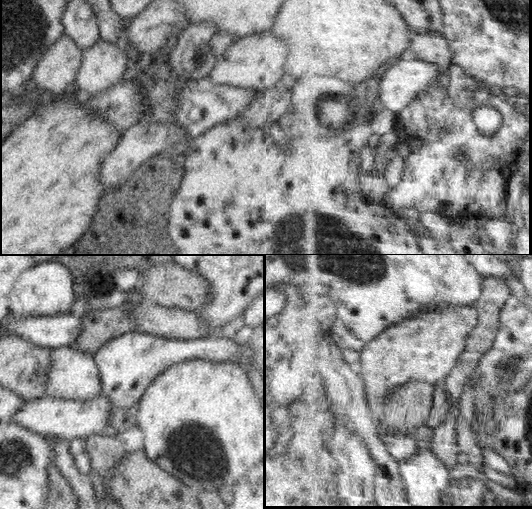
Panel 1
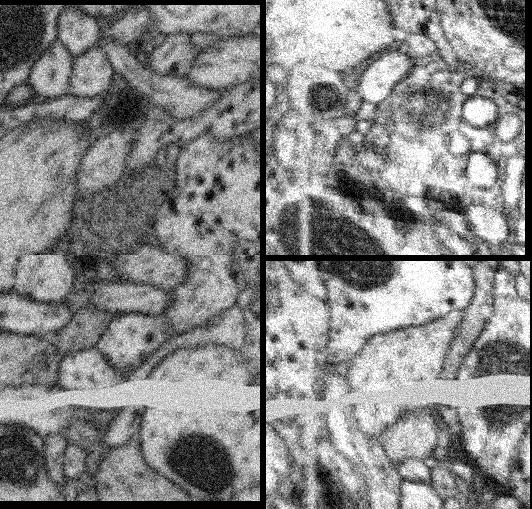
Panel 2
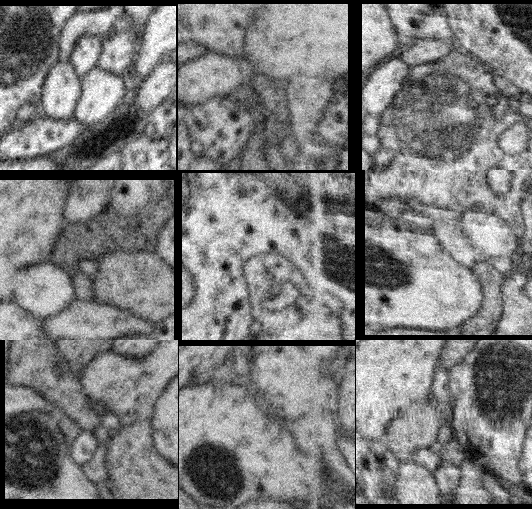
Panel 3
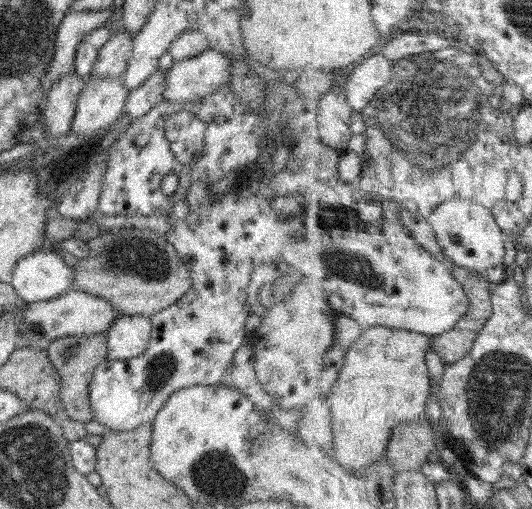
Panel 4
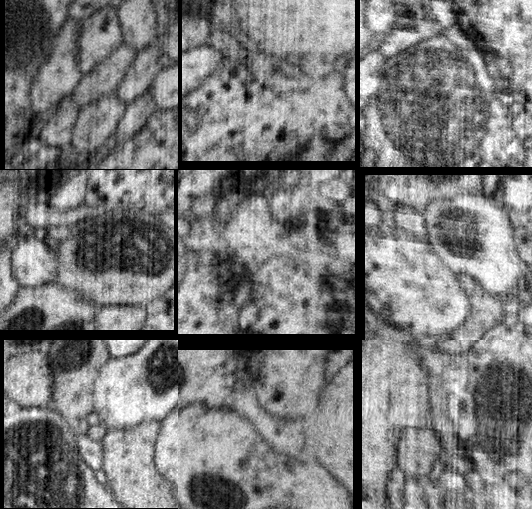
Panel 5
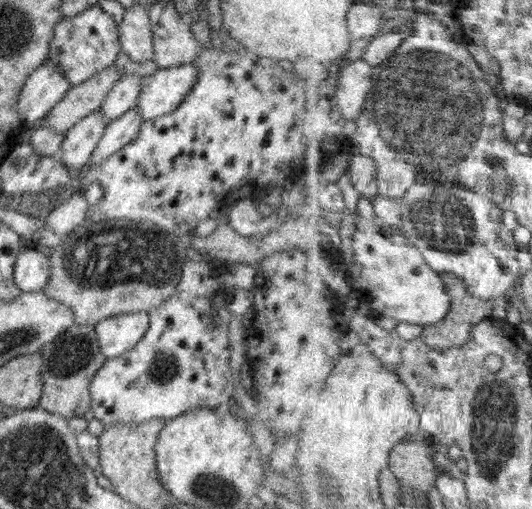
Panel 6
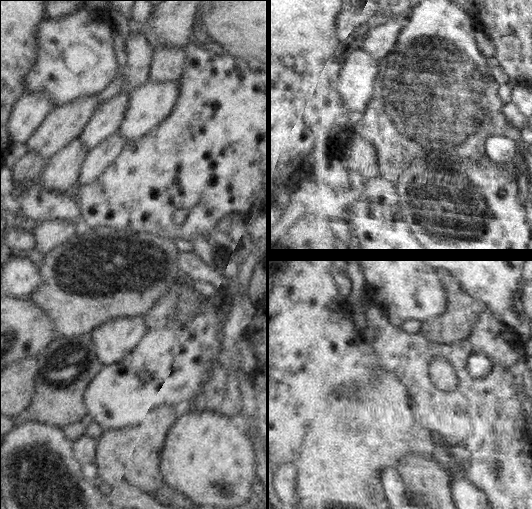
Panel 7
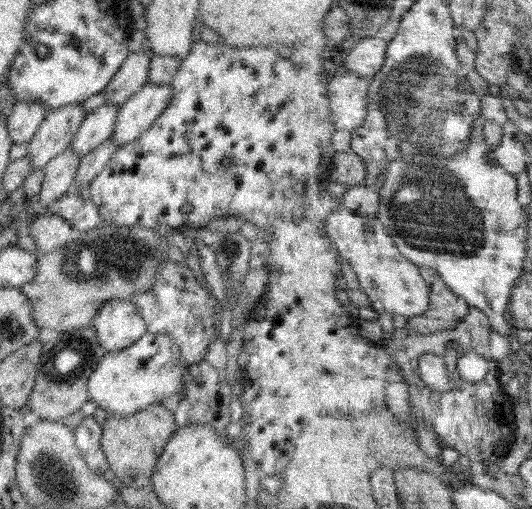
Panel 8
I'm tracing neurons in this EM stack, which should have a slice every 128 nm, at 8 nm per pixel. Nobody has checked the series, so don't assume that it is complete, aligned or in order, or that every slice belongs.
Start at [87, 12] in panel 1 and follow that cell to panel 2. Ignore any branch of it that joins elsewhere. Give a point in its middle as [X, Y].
[79, 31]

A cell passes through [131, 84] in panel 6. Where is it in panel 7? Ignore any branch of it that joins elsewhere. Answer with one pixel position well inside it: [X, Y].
[108, 117]

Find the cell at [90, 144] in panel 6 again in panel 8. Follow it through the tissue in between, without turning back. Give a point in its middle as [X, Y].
[60, 174]

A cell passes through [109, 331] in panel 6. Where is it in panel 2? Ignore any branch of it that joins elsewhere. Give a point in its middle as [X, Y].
[130, 340]

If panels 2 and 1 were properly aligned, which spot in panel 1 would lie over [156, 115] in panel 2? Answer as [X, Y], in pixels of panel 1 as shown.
[165, 119]

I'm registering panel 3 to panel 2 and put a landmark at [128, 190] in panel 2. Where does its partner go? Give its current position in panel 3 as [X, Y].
[131, 206]

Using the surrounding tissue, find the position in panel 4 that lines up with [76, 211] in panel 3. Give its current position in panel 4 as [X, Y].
[80, 202]

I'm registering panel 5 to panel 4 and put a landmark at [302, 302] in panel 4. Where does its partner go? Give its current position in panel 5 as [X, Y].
[301, 296]

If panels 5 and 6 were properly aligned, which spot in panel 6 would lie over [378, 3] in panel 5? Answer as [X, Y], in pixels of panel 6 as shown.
[373, 6]

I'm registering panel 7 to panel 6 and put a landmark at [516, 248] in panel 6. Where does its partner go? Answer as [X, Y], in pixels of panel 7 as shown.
[525, 234]

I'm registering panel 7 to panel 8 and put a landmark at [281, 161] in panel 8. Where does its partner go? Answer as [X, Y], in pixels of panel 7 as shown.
[290, 147]

